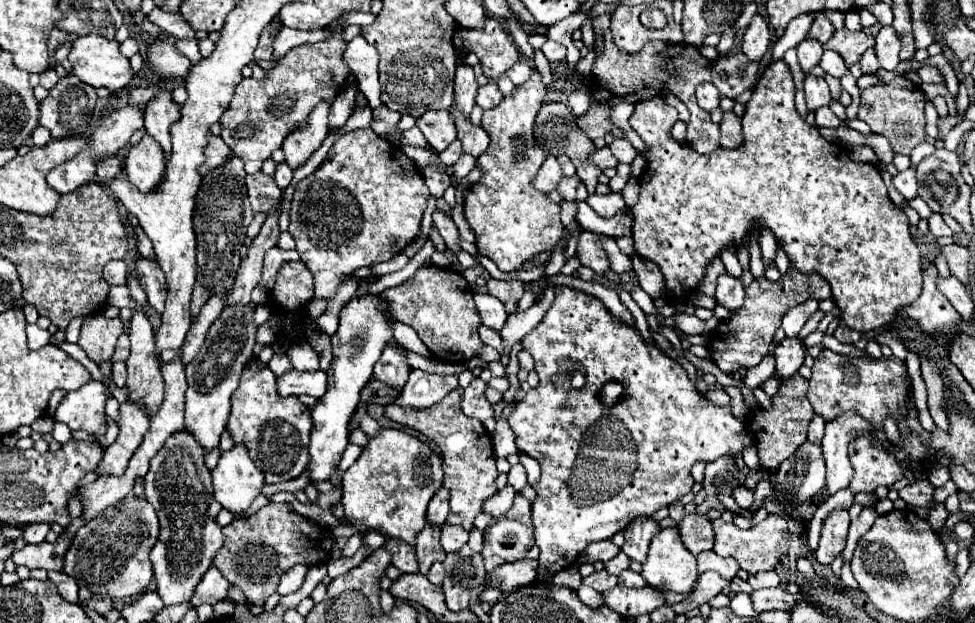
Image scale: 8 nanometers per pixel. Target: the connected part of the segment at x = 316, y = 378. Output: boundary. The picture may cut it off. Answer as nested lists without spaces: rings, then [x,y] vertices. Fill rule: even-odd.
[[[290,370],[276,380],[278,386],[278,396],[300,396],[300,394],[310,394],[314,398],[320,398],[326,392],[326,372],[298,372]]]

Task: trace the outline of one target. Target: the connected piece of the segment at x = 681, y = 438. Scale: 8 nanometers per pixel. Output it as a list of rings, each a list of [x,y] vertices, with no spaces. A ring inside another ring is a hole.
[[[556,286],[556,298],[550,306],[550,310],[544,314],[542,322],[528,332],[522,338],[522,346],[526,352],[532,354],[532,358],[536,360],[536,372],[540,376],[540,384],[536,388],[532,388],[524,400],[520,404],[516,404],[514,412],[508,416],[508,424],[516,436],[516,448],[522,454],[532,456],[534,460],[538,460],[540,464],[540,478],[534,484],[536,490],[536,500],[532,502],[532,520],[534,520],[534,528],[536,528],[536,544],[540,546],[540,558],[538,558],[538,578],[536,582],[528,584],[534,588],[550,588],[552,586],[552,578],[556,572],[560,572],[562,568],[570,566],[576,562],[576,558],[580,556],[580,552],[594,540],[608,540],[612,538],[616,532],[622,532],[632,520],[636,520],[638,516],[652,516],[656,510],[660,510],[662,506],[670,506],[672,502],[680,500],[684,494],[688,494],[694,486],[694,480],[690,476],[690,468],[696,462],[712,462],[720,456],[736,456],[740,454],[746,446],[752,446],[754,440],[750,440],[750,430],[746,428],[746,424],[738,418],[732,416],[730,406],[714,406],[712,402],[708,402],[702,394],[696,392],[694,384],[690,382],[686,370],[672,358],[668,358],[658,346],[644,346],[644,338],[632,330],[630,326],[622,324],[618,318],[614,318],[608,308],[602,304],[602,300],[598,300],[595,296],[586,294],[582,290],[574,290],[568,286]],[[576,374],[584,376],[584,384],[580,388],[572,386],[572,378]],[[610,380],[618,380],[624,384],[624,394],[622,400],[608,408],[598,400],[598,392],[600,388],[610,382]]]

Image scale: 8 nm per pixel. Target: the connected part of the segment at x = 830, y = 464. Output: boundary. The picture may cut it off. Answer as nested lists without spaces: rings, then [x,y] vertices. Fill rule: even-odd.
[[[846,412],[840,414],[838,418],[826,422],[826,434],[822,440],[822,450],[824,450],[824,460],[826,460],[826,488],[828,494],[834,494],[842,488],[848,488],[852,480],[852,466],[848,460],[848,446],[852,440],[858,436],[876,436],[882,442],[886,442],[886,434],[870,424],[866,418],[862,418],[856,412]]]

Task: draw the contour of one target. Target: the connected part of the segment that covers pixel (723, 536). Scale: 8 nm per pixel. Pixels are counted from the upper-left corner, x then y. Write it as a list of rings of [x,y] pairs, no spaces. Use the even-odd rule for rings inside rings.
[[[768,516],[764,522],[756,524],[750,530],[740,530],[738,526],[730,526],[730,522],[724,522],[722,518],[718,518],[718,520],[712,520],[712,528],[714,528],[714,552],[718,556],[736,558],[740,568],[750,572],[750,574],[778,568],[778,562],[782,560],[782,556],[786,556],[786,552],[778,550],[778,542],[780,540],[790,542],[788,520],[778,518],[778,516]]]

